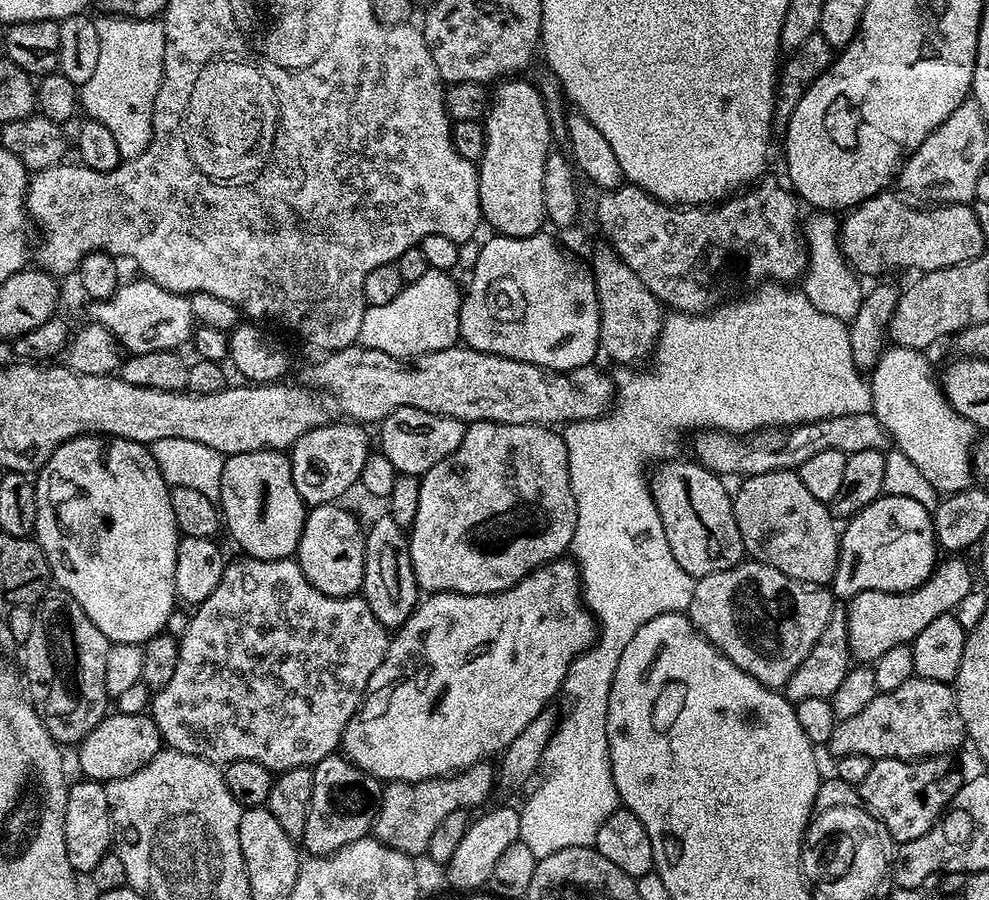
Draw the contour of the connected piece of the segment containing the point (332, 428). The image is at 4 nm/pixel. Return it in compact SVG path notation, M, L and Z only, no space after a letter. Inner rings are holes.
M329 422L302 434L290 449L294 488L304 499L305 505L330 504L339 501L347 488L356 488L362 466L370 451L368 436L363 427L356 422L335 424ZM364 431L364 432L363 432Z

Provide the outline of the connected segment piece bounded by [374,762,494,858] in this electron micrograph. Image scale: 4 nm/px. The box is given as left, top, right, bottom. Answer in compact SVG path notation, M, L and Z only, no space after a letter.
M481 762L473 768L439 780L423 780L413 784L385 783L374 825L375 839L407 856L423 857L430 846L430 837L442 818L454 814L454 810L476 810L489 803L488 795L492 790L494 792L494 768L490 765L491 763Z

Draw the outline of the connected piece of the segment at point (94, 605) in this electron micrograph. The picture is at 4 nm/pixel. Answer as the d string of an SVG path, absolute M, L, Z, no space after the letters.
M79 436L68 440L44 463L34 480L36 486L36 501L38 502L38 514L36 515L36 530L34 539L40 549L46 554L48 565L52 571L52 579L59 591L70 594L86 610L86 618L106 634L106 638L112 644L147 644L152 636L159 636L165 631L168 619L172 616L172 607L178 604L176 587L174 586L174 562L181 533L176 526L174 510L170 510L170 486L162 478L158 470L158 462L152 456L151 447L123 440L117 436Z

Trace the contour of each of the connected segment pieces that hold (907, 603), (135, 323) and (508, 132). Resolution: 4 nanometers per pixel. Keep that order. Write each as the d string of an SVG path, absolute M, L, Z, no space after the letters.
M964 558L944 559L937 563L932 577L921 588L909 592L866 590L847 601L848 648L857 661L874 662L882 658L886 650L894 650L894 646L911 644L934 618L955 613L958 602L973 592L972 568Z
M147 278L139 279L132 280L129 284L121 283L117 287L115 294L108 300L95 301L91 305L91 319L95 323L106 326L106 330L110 330L110 334L114 334L114 338L120 344L121 349L125 353L134 356L138 354L150 354L151 352L170 352L183 349L183 344L187 345L191 341L194 331L194 319L190 310L188 296L166 290Z
M505 78L495 85L491 107L482 123L486 134L486 154L478 165L480 215L493 233L510 238L534 236L545 227L542 202L542 174L546 158L553 151L552 127L540 91L530 79Z

